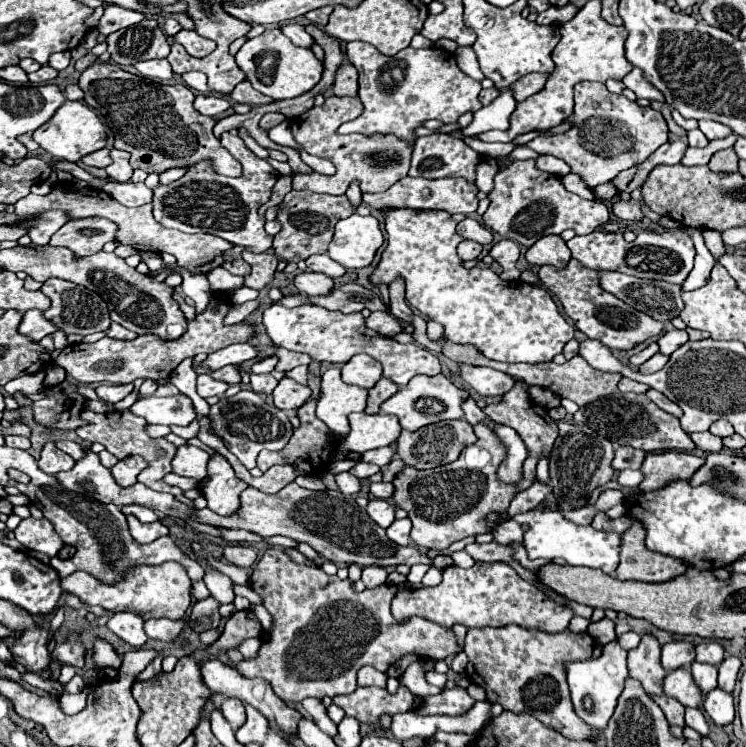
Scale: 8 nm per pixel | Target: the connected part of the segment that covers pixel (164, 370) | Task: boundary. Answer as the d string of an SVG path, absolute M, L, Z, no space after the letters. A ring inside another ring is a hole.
M214 293L218 309L212 311L208 305L202 313L196 313L192 321L188 321L188 329L180 339L156 339L156 335L138 335L134 341L116 341L110 337L102 337L96 343L69 344L64 351L56 357L56 363L66 369L66 373L76 379L78 383L92 385L92 383L132 383L136 379L154 379L162 385L168 383L172 371L188 357L198 353L214 353L232 343L244 343L256 337L256 327L242 321L236 325L224 325L226 313L234 307L226 293Z

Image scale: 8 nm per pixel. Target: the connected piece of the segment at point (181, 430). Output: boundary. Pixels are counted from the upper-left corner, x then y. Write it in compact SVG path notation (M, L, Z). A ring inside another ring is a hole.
M194 419L188 427L172 427L172 433L180 435L180 437L184 437L184 439L192 439L192 437L196 437L198 431L200 431L200 421L198 421L198 419Z

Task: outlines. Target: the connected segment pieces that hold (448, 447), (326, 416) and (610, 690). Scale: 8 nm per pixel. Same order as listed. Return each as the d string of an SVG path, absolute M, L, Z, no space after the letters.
M460 419L460 421L448 421L448 423L434 423L412 433L402 431L396 443L398 443L396 447L398 457L406 465L412 465L416 469L430 469L430 467L440 467L440 465L456 461L464 447L476 443L476 435L474 435L472 425L466 419Z
M332 367L322 375L322 397L316 407L316 415L338 435L346 435L348 415L352 411L364 411L368 401L368 389L348 385L340 377L340 369Z
M618 643L604 645L602 655L596 659L566 663L566 681L570 685L573 707L576 709L576 713L580 715L580 719L586 721L590 727L602 731L614 713L616 701L624 689L626 677L628 677L626 651Z

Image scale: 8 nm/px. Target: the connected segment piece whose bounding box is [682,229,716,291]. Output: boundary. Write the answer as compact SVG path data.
M692 229L692 239L694 239L694 245L696 245L696 263L694 263L694 269L690 271L688 279L686 279L684 285L682 285L684 291L692 291L692 289L702 287L704 283L708 283L710 271L712 271L712 267L716 265L712 253L708 251L708 247L706 247L704 241L702 241L700 231Z

